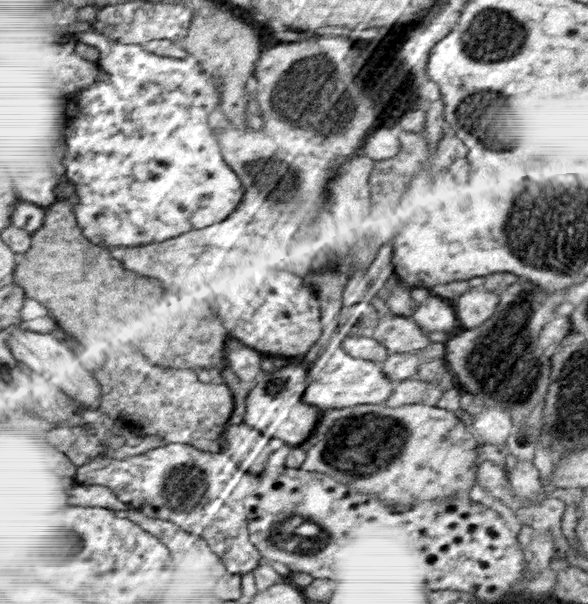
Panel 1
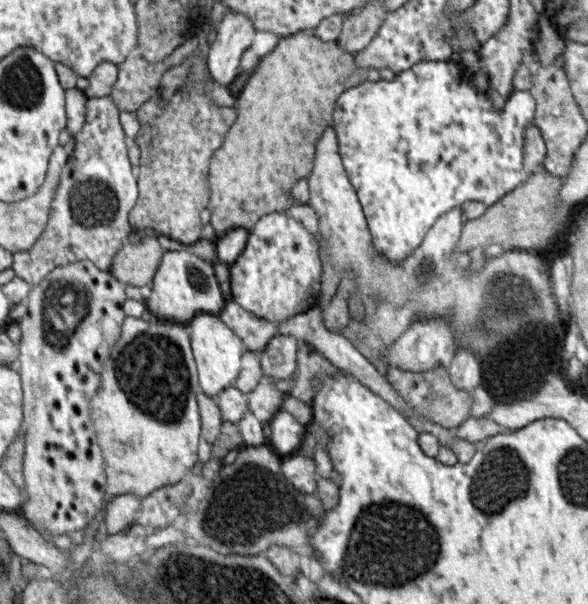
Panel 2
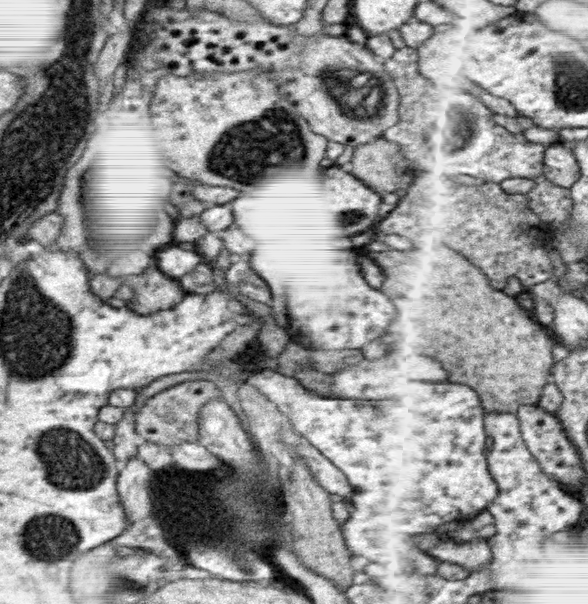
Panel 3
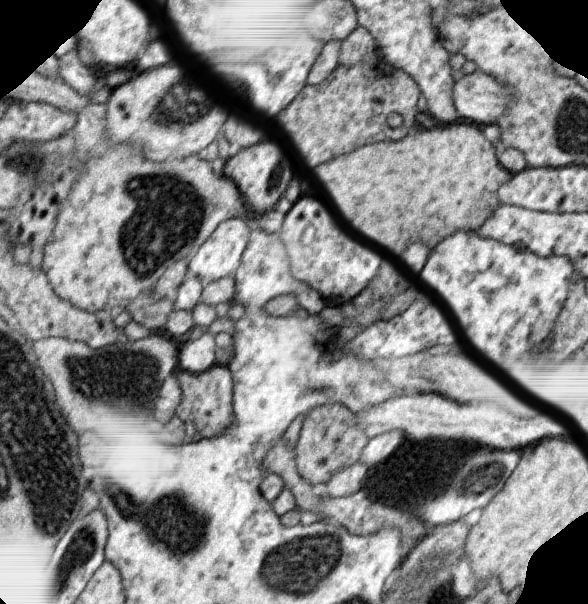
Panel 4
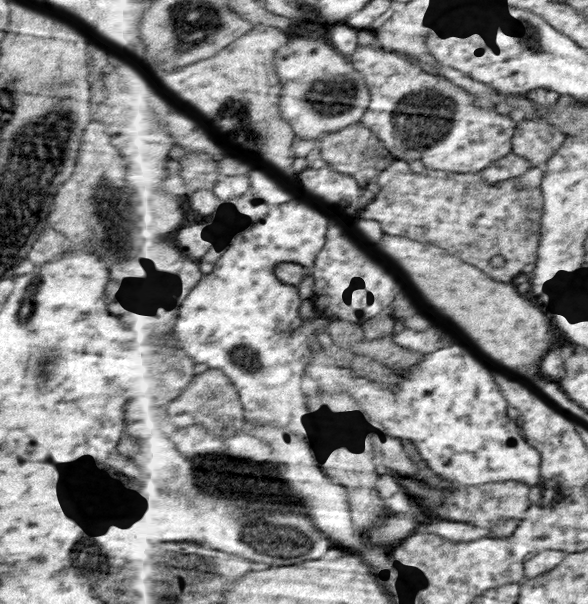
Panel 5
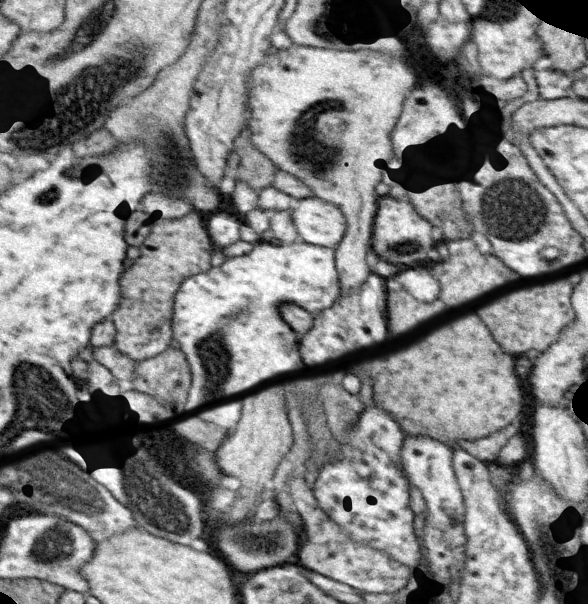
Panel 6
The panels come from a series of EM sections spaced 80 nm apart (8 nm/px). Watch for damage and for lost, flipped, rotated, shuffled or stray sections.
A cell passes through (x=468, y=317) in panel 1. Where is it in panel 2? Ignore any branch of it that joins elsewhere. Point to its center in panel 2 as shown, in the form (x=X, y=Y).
(x=301, y=468)

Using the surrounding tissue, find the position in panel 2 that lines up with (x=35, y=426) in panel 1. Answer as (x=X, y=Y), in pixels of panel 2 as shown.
(x=140, y=50)

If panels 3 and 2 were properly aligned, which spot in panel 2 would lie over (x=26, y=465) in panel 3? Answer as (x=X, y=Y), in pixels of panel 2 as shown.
(x=517, y=518)

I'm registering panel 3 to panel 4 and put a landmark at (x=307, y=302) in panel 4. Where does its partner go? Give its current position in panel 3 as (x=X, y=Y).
(x=282, y=316)

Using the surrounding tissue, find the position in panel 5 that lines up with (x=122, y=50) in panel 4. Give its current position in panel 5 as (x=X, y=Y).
(x=329, y=7)

